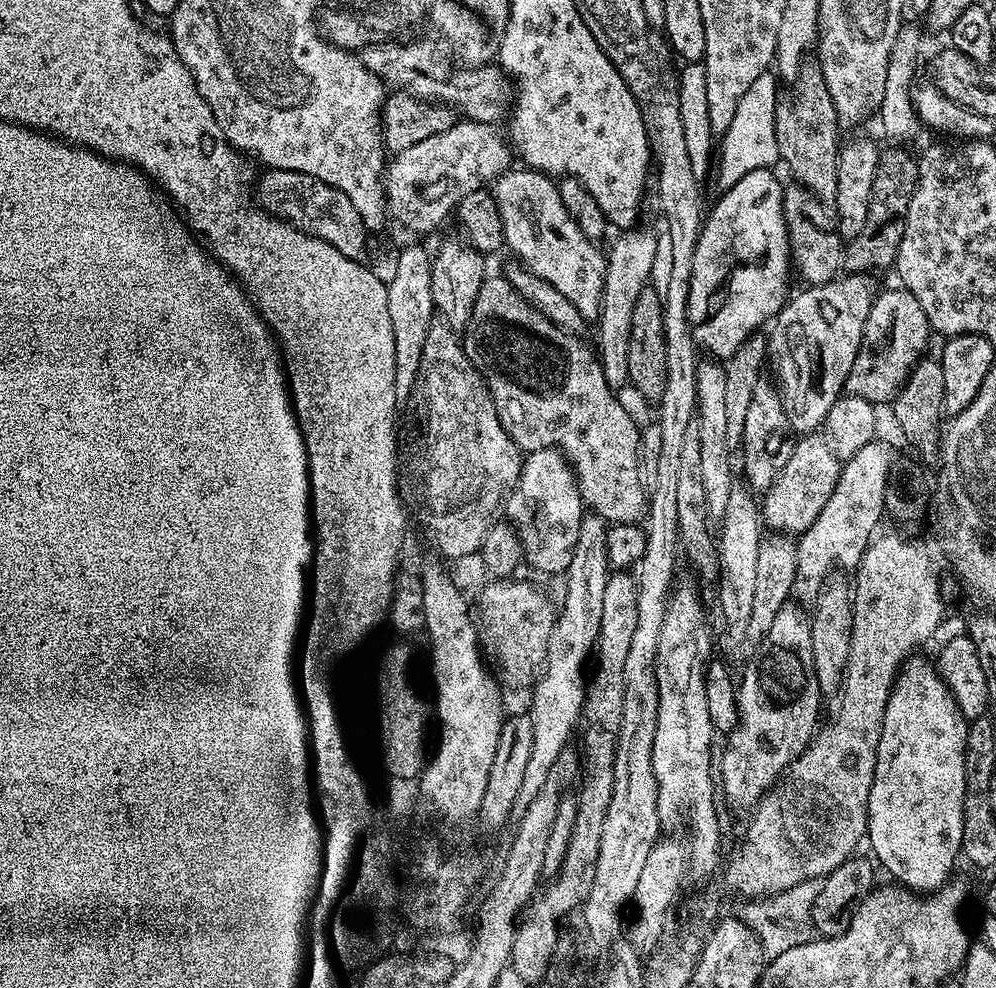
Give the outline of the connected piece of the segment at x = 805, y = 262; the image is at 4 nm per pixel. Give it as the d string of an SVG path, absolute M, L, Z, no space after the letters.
M792 182L784 189L784 221L788 224L788 241L792 247L795 271L800 271L805 285L825 284L841 275L844 266L845 241L834 227L833 217L823 203L807 188Z

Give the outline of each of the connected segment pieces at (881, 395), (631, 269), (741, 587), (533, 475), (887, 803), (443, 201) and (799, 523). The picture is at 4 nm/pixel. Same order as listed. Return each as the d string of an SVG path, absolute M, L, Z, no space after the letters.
M896 286L894 290L883 289L871 306L862 346L844 383L844 392L868 400L875 406L891 405L901 386L908 381L908 375L916 363L925 355L924 347L928 344L928 336L930 337L928 315L926 310L922 310L918 300L900 286Z
M628 230L612 244L612 249L606 252L606 267L604 270L604 293L600 299L600 350L598 349L598 359L604 367L604 377L606 382L614 390L630 380L630 326L634 318L634 304L638 302L638 294L642 294L644 288L649 287L652 271L656 268L656 240L648 232L641 230Z
M744 482L733 483L730 490L730 498L728 505L722 517L724 523L724 534L719 537L719 551L721 574L718 579L718 605L720 604L720 612L728 621L728 628L738 627L741 630L749 627L752 619L752 607L754 606L754 582L756 581L756 571L758 570L758 550L762 543L762 535L760 536L760 524L762 528L762 516L758 511L758 500L750 491L749 485Z
M544 449L527 453L523 459L520 470L520 480L516 487L508 493L505 508L512 513L512 520L518 528L518 534L522 534L522 543L527 549L528 561L539 565L542 572L548 572L557 568L565 568L571 564L571 552L578 542L580 522L585 516L586 505L580 499L580 488L576 484L576 474L572 471L571 464L564 459L564 453Z
M913 655L905 663L902 671L896 677L892 686L892 697L888 700L886 714L884 715L884 733L880 739L880 753L877 756L876 781L872 784L871 801L868 804L868 834L867 839L876 843L876 852L888 863L888 868L897 876L906 888L915 890L920 894L931 894L947 885L956 864L956 859L961 859L964 846L964 800L970 791L970 763L968 764L968 724L960 704L952 696L944 677L935 667L932 668L920 657Z
M461 119L450 126L450 130L430 134L422 142L414 142L401 148L391 157L386 168L386 225L392 240L397 246L420 244L448 215L457 211L459 204L468 194L491 185L504 172L513 167L514 152L505 133L492 124Z
M804 434L794 443L793 453L781 472L777 474L772 487L763 493L762 516L780 534L799 534L805 532L822 514L822 506L830 502L834 488L840 478L841 457L830 443L827 435Z

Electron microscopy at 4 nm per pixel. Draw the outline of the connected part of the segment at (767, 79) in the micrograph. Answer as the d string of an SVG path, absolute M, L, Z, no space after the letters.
M769 70L758 74L758 79L750 85L750 90L742 94L742 102L738 102L738 114L734 114L734 122L730 130L722 133L724 140L720 144L720 185L721 189L732 188L738 178L746 178L750 170L772 168L780 160L778 138L776 137L776 102L778 92L778 76Z

